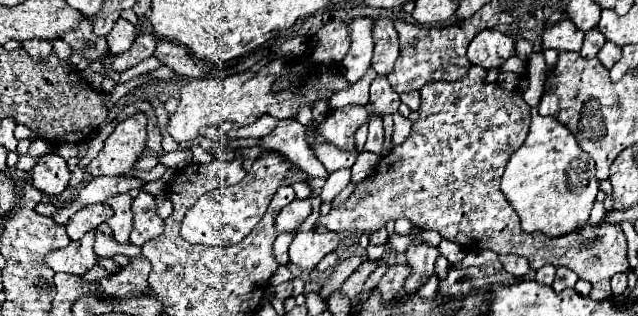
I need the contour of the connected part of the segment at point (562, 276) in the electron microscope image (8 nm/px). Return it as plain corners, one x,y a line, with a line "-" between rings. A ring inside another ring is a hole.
558,267
554,283
552,283
552,289
562,291
562,289
568,289
568,287
574,287
576,281
578,281
578,277
576,277
574,271
570,271
568,267

